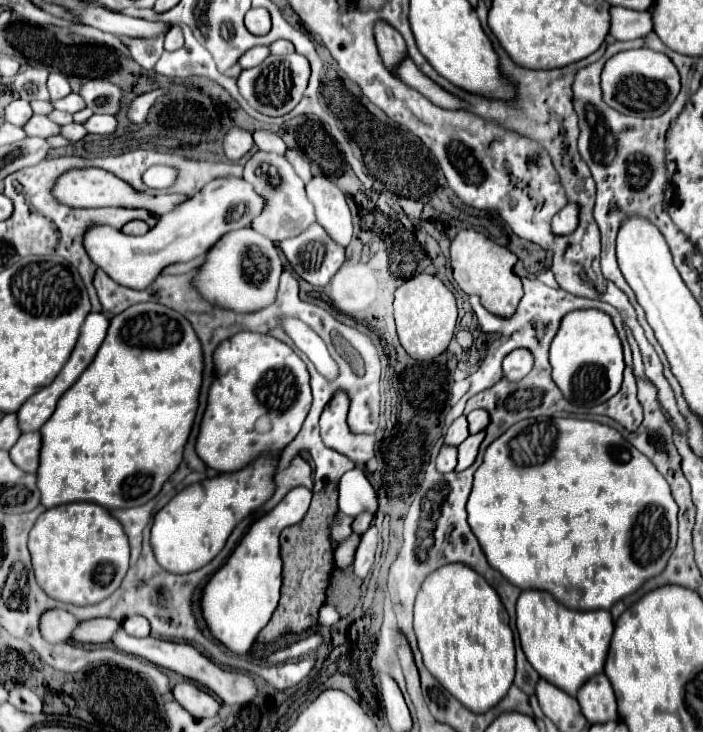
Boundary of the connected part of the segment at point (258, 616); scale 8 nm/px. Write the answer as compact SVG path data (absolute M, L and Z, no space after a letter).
M294 488L284 496L284 500L270 512L254 522L246 536L240 540L228 562L210 578L204 588L202 612L208 622L210 632L234 654L246 654L254 644L258 632L268 624L276 604L280 600L280 542L278 536L286 526L300 522L310 506L312 492L308 488Z

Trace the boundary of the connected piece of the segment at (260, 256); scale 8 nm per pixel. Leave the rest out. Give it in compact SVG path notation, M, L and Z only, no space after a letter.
M240 228L228 232L214 244L206 262L200 266L194 284L198 292L202 292L202 296L216 306L222 304L234 312L256 312L274 302L280 274L282 264L276 244L252 228Z

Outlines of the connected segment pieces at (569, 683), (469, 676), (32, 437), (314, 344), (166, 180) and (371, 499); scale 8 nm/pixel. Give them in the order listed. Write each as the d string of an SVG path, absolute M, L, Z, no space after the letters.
M526 590L518 598L516 614L522 650L540 678L562 688L570 696L576 696L586 680L604 672L614 632L614 622L608 610L578 612L556 602L546 590Z
M466 564L432 572L416 598L414 630L430 674L468 710L484 714L508 694L516 668L514 634L504 604L478 572Z
M40 432L22 434L20 440L10 448L10 458L24 472L36 472L40 464L40 446L42 446Z
M282 316L280 326L292 338L296 348L302 350L314 362L316 370L322 376L326 376L326 378L336 378L338 376L338 366L330 358L330 354L326 350L326 344L308 328L308 324L304 324L302 320L298 320L294 316Z
M150 166L144 172L144 178L142 180L144 180L144 184L148 188L162 190L162 188L168 188L176 180L176 170L174 168L168 168L168 166Z
M362 468L348 470L338 482L338 508L348 516L358 516L360 512L376 512L377 494L368 482Z

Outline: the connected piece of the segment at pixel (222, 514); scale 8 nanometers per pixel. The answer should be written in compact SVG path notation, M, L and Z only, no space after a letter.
M264 456L238 472L220 474L176 494L154 516L150 542L158 564L172 574L188 574L206 566L224 548L236 524L274 494L274 470L276 462Z

